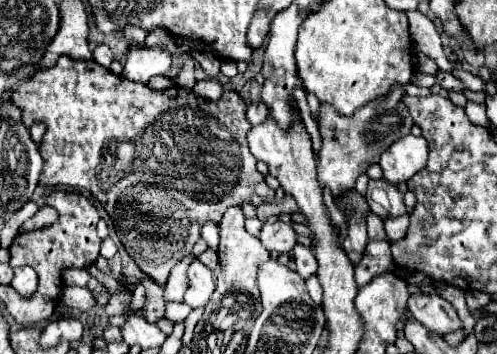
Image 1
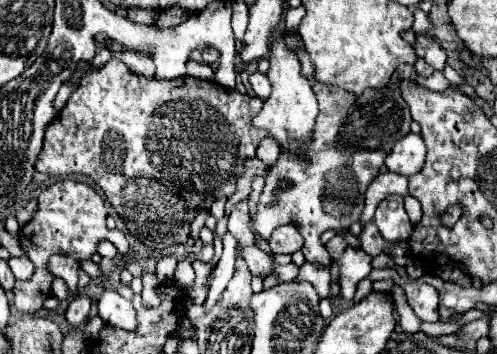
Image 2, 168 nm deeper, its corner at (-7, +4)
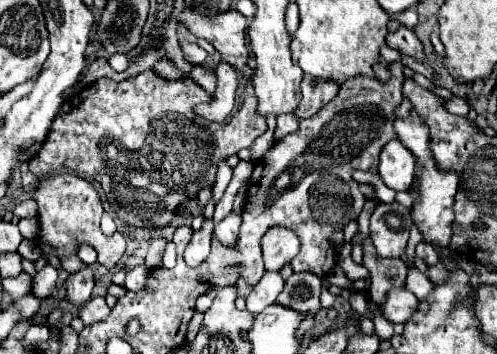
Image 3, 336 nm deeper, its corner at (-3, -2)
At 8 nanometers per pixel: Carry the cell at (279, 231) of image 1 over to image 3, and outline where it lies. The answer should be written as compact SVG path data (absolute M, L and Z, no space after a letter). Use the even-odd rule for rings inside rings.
M270 228L262 236L262 258L264 258L264 268L270 272L278 272L284 264L296 256L300 250L300 240L298 236L288 230L288 228Z

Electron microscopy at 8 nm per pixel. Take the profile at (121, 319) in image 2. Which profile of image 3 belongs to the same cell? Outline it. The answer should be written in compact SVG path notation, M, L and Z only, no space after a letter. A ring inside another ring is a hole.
M100 296L90 298L90 300L88 300L84 306L80 306L80 310L78 310L78 316L80 316L80 320L82 320L86 326L104 320L108 314L110 314L110 308L106 306L104 298L100 298Z

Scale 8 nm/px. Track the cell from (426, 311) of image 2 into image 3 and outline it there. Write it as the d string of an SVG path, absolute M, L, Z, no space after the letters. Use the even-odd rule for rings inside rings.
M390 288L386 294L386 300L382 304L376 304L382 312L382 316L392 324L404 324L408 316L412 316L412 310L416 310L418 298L408 292L406 288Z

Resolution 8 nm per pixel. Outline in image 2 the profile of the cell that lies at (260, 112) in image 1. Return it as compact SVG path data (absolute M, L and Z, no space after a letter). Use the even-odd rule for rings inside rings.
M254 72L250 76L250 84L252 84L252 90L256 92L256 96L260 100L268 100L268 94L272 92L270 88L270 82L268 82L268 76L266 74L260 74L260 72Z

